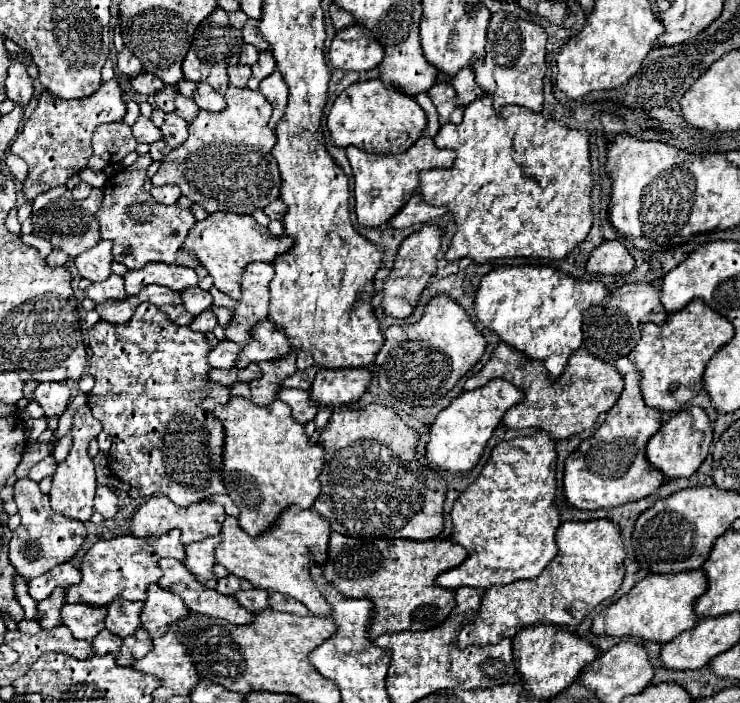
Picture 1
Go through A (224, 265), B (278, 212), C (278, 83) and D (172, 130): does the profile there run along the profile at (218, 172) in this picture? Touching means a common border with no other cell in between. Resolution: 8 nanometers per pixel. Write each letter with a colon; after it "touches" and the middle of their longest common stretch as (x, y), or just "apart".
A: touches (231, 212)
B: touches (271, 203)
C: touches (271, 106)
D: touches (185, 139)

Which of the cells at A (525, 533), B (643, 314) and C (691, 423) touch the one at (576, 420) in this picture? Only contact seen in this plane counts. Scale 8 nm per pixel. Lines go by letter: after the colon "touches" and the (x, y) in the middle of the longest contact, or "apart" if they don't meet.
A: touches (548, 433)
B: touches (597, 356)
C: apart

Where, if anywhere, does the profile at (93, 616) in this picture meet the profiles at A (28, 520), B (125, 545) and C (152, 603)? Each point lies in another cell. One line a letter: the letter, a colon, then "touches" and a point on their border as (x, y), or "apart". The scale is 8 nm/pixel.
A: apart
B: touches (87, 604)
C: apart

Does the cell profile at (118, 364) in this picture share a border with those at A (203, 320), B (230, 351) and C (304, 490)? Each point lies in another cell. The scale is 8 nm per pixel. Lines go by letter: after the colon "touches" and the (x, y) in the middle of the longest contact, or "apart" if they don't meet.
A: touches (195, 330)
B: touches (208, 360)
C: touches (223, 449)

